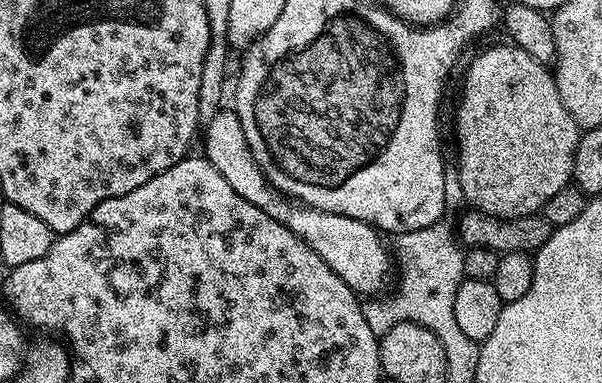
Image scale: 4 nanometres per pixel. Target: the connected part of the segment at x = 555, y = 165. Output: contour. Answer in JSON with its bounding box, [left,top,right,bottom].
[454,42,579,219]

